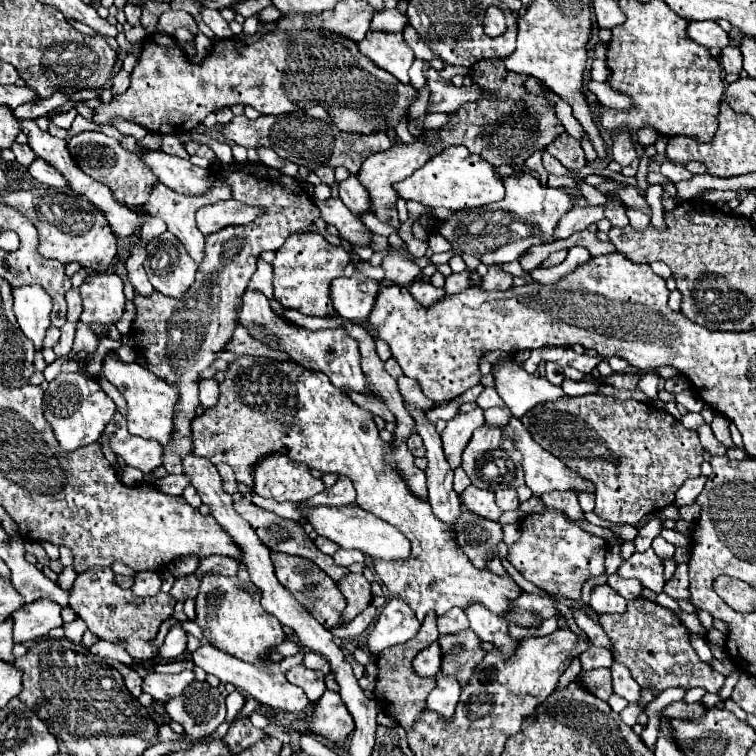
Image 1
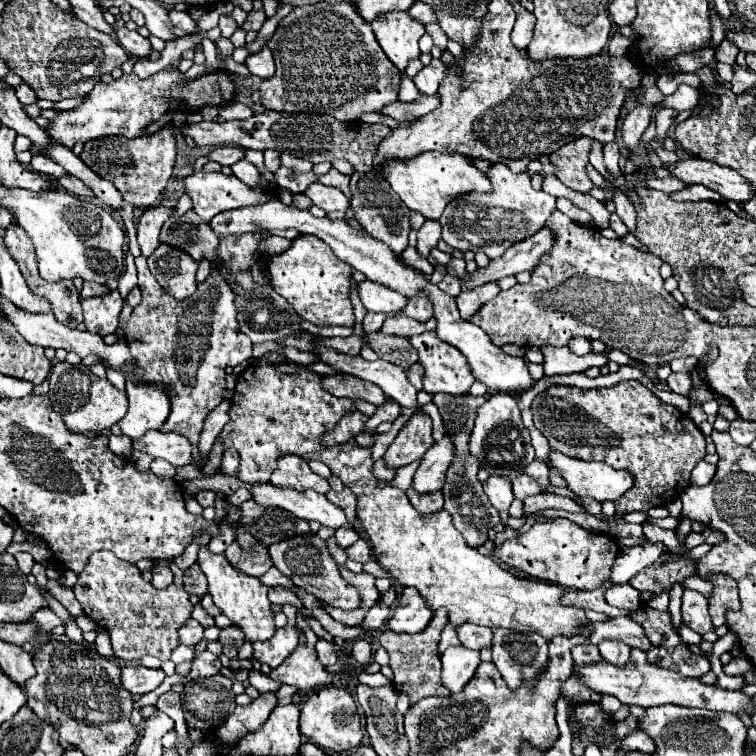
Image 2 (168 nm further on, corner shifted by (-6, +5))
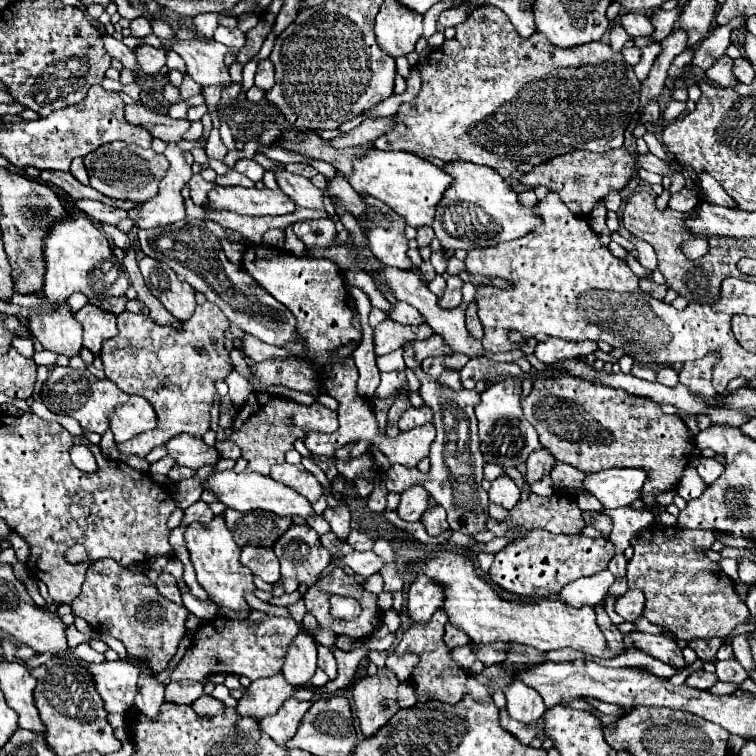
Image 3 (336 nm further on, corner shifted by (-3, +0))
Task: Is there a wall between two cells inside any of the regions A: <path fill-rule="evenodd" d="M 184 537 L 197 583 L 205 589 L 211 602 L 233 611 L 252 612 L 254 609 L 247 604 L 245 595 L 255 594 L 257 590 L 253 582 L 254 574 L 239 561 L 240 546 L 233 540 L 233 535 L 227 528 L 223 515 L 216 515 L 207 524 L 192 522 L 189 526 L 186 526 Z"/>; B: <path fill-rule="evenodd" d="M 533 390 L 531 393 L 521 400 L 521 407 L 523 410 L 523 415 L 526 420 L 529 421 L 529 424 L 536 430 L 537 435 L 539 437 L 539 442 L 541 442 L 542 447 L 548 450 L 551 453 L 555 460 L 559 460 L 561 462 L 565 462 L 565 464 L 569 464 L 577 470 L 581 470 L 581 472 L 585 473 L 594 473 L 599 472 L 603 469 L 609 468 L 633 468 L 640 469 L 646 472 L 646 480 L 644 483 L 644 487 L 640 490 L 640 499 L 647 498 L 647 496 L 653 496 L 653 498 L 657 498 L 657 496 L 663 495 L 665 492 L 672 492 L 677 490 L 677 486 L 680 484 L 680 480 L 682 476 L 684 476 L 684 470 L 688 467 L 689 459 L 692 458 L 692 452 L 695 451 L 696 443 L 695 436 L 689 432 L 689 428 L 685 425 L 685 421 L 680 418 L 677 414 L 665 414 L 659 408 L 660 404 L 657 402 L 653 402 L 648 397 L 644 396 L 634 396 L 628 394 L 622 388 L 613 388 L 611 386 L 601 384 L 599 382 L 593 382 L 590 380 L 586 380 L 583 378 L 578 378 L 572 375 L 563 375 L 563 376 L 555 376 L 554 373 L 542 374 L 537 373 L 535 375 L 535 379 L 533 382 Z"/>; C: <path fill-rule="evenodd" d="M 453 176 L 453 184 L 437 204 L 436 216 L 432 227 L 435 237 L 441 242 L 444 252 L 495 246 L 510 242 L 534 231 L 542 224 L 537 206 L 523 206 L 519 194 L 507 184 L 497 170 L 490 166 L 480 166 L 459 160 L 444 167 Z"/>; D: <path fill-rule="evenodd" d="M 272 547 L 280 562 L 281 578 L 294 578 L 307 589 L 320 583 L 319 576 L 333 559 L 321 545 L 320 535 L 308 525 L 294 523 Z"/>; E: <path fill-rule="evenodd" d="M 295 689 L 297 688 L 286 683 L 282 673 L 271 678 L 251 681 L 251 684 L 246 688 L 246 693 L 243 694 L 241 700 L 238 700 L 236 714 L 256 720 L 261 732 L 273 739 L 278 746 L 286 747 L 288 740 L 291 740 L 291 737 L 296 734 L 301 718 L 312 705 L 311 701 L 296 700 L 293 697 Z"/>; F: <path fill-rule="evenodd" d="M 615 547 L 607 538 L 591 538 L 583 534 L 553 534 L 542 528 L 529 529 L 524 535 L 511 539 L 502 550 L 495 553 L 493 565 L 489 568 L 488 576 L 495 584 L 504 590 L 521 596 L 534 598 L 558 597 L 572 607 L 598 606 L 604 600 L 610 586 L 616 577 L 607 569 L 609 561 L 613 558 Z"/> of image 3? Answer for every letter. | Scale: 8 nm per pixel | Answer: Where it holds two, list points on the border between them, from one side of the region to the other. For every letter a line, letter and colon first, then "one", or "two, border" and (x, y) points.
A: one
B: one
C: one
D: one
E: two, border (292, 697), (290, 696), (275, 713), (267, 715), (257, 722)
F: two, border (606, 569), (574, 579), (560, 590), (557, 594), (558, 596)

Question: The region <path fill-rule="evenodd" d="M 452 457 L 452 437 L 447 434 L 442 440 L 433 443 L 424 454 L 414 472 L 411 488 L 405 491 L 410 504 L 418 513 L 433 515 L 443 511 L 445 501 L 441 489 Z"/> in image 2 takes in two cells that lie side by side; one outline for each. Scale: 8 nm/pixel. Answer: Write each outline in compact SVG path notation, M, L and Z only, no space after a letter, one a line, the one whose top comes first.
M445 434L442 440L433 443L424 454L414 472L411 488L419 495L441 491L452 457L452 437Z
M408 488L405 492L409 498L410 504L413 505L418 513L422 515L433 515L438 511L443 511L445 501L441 491L419 495L413 488Z

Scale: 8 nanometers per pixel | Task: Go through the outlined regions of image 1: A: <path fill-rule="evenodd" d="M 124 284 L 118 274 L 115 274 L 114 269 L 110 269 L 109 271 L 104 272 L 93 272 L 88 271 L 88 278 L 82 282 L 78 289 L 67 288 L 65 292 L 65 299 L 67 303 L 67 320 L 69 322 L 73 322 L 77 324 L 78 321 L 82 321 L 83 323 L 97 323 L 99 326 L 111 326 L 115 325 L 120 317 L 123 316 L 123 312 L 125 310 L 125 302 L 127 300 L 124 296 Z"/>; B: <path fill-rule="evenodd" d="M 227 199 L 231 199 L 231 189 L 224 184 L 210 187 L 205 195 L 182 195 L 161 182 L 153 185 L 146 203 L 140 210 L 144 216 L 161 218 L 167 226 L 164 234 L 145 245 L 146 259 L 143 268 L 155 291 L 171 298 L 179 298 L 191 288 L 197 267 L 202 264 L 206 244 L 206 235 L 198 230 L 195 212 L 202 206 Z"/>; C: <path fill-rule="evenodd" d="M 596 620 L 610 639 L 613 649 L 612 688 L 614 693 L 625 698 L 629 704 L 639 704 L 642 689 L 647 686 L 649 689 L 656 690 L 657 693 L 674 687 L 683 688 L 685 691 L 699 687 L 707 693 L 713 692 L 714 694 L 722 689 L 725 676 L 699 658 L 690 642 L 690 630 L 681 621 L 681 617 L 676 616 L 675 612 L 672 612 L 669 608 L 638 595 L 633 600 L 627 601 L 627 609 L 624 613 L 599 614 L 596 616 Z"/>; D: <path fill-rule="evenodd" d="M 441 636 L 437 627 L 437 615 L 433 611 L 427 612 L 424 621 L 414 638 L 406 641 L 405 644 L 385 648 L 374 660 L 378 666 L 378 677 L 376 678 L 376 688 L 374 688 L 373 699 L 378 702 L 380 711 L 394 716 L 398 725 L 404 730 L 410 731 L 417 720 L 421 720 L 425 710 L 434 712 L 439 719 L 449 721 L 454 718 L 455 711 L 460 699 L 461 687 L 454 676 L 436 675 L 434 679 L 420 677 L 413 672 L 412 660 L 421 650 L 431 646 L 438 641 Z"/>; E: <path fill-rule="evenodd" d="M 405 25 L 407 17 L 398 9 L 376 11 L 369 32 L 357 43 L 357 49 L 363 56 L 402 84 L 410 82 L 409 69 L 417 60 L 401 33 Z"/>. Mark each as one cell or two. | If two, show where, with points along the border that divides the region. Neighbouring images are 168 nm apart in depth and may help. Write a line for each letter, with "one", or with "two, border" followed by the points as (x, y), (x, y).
A: two, border (78, 288), (82, 307), (79, 315), (80, 320)
B: two, border (167, 231), (182, 244), (190, 259), (197, 266)
C: two, border (614, 662), (621, 663), (642, 688)
D: two, border (434, 679), (436, 683), (425, 700), (427, 708)
E: two, border (369, 31), (385, 31), (400, 32)

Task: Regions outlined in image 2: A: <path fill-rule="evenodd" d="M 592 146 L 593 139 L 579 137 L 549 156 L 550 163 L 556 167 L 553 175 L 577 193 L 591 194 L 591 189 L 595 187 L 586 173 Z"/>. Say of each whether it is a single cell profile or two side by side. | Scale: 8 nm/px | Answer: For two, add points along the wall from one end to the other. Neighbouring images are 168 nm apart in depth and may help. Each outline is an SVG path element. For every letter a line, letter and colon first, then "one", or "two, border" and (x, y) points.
A: one

